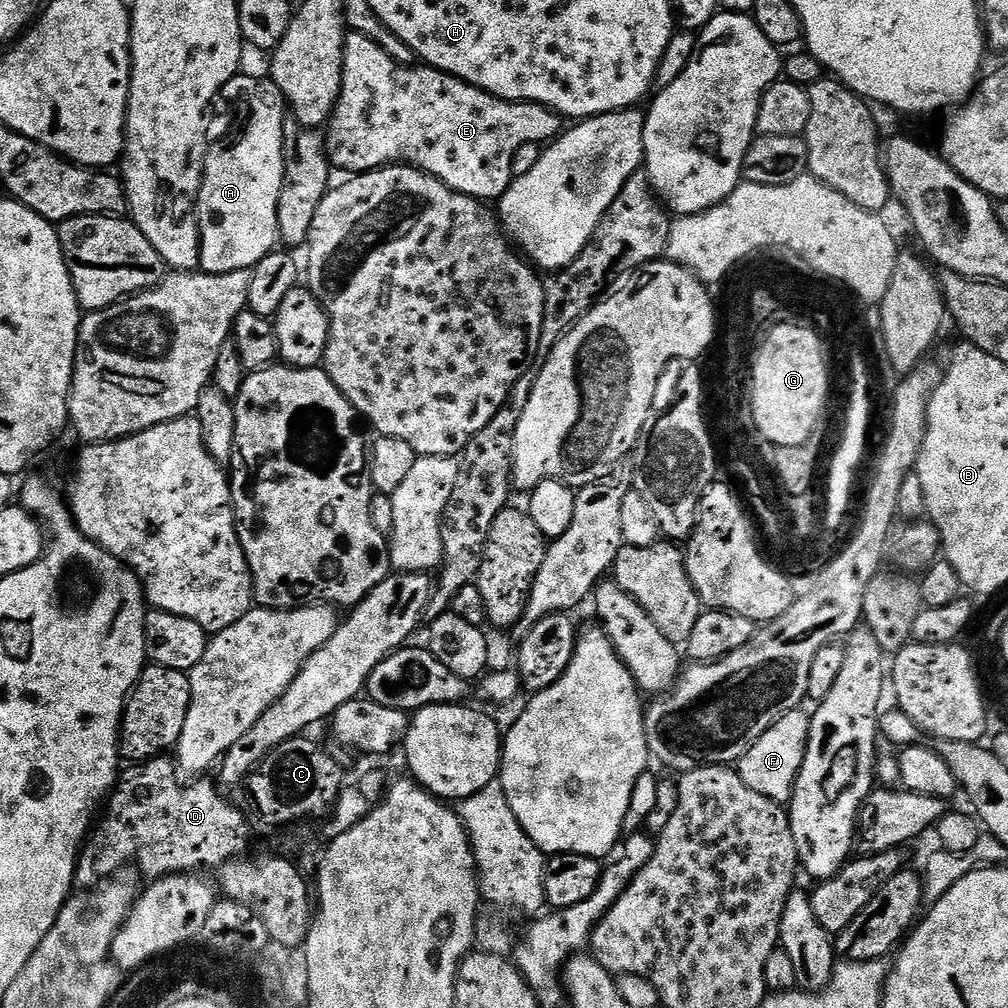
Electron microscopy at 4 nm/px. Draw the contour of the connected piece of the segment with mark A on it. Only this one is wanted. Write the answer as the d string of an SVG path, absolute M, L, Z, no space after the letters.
M238 74L226 89L227 95L240 96L240 113L236 116L236 129L228 132L216 145L209 147L204 154L204 177L200 183L200 197L196 199L196 222L200 225L200 268L203 271L221 276L234 270L251 270L262 258L266 258L277 247L280 231L278 230L278 194L282 194L282 178L284 177L284 121L286 105L282 90L270 78L264 80L260 76L244 76Z

